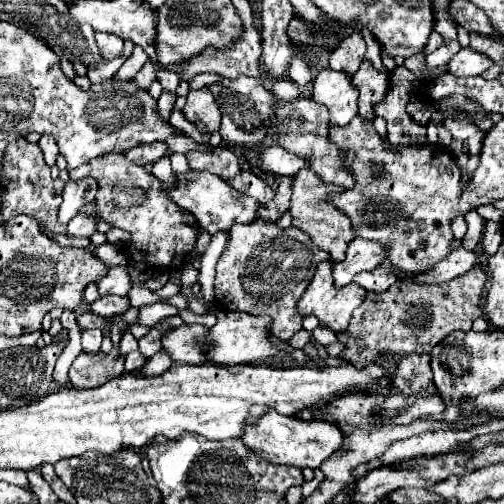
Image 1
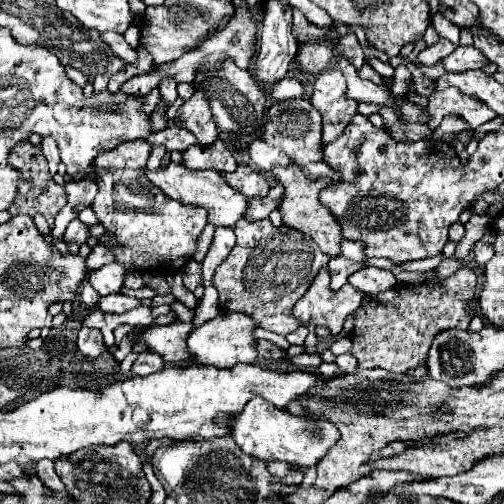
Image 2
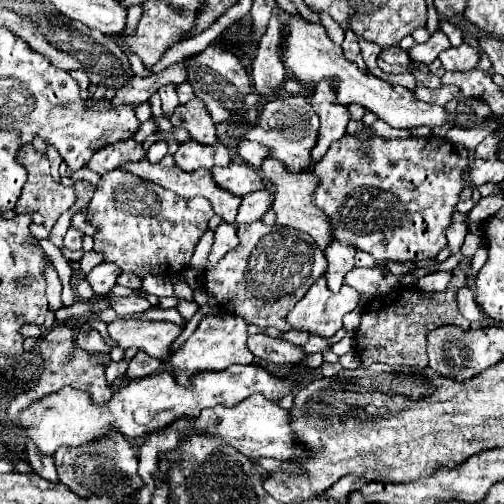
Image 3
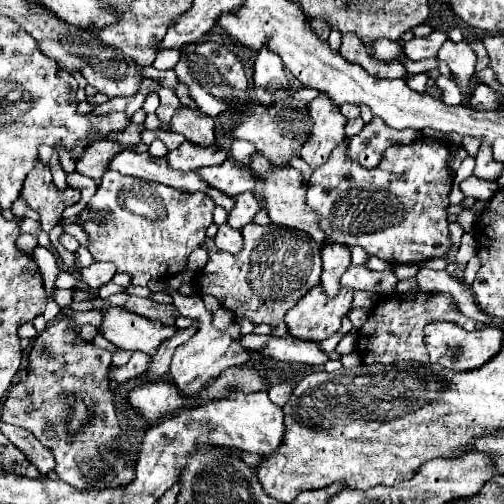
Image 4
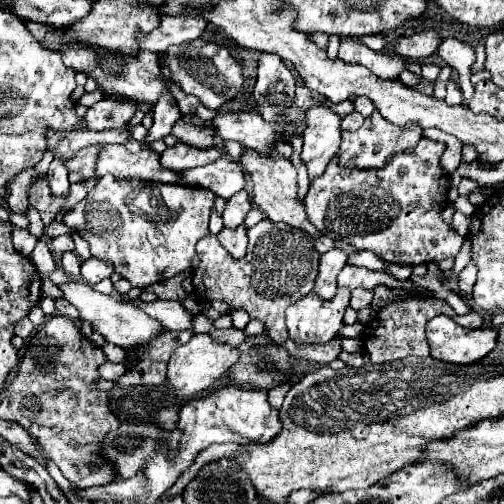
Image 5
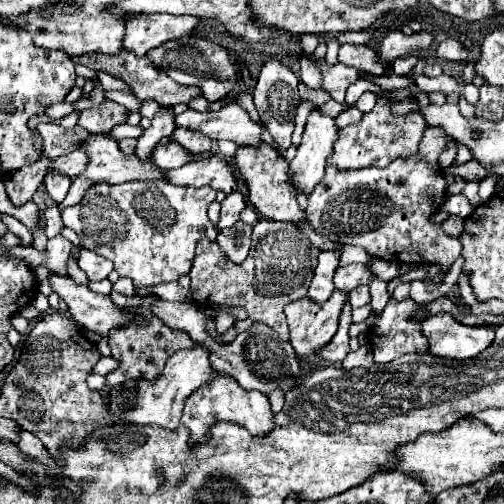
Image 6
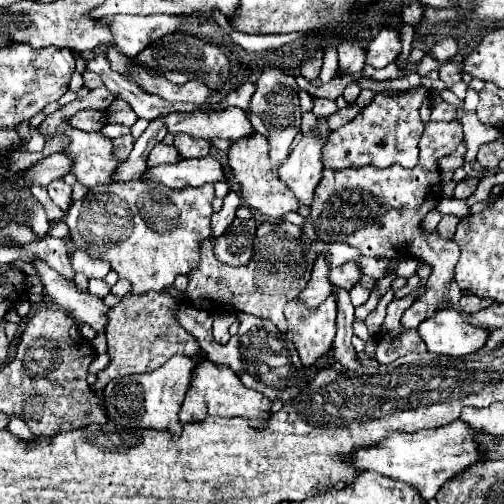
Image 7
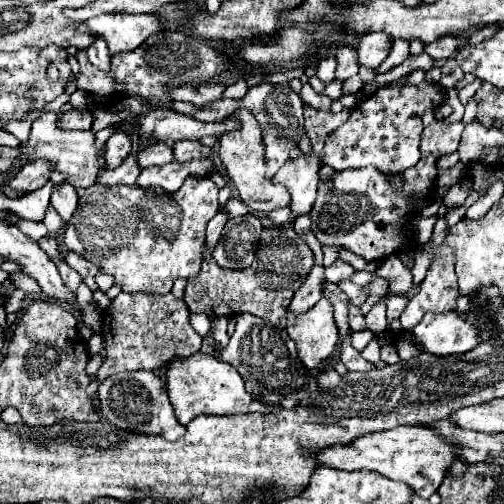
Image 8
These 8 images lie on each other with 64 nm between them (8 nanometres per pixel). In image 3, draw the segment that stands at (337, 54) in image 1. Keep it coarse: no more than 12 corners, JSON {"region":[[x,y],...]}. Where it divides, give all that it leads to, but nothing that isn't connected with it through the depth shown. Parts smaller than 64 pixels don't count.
{"region":[[346,32],[342,50],[350,62],[366,70],[354,32]]}

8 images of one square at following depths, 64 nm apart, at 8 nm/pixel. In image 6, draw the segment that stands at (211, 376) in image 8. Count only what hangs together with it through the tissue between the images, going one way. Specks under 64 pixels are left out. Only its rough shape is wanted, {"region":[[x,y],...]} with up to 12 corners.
{"region":[[224,374],[186,400],[192,446],[216,422],[266,436],[276,426],[266,394]]}

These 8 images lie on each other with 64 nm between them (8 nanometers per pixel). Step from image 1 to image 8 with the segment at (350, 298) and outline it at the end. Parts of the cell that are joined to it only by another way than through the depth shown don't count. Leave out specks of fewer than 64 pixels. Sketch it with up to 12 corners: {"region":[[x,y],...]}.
{"region":[[322,298],[288,312],[288,336],[312,370],[338,344],[334,308]]}

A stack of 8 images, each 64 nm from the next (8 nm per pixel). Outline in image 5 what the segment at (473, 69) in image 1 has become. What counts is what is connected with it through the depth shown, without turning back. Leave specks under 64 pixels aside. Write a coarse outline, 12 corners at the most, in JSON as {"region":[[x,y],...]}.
{"region":[[446,38],[438,56],[458,72],[458,86],[470,100],[474,50],[456,38]]}

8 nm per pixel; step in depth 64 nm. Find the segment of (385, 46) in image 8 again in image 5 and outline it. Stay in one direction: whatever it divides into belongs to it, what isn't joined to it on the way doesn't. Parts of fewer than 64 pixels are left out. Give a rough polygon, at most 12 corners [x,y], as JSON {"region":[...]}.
{"region":[[434,30],[400,36],[394,52],[404,60],[432,56],[442,42]]}

